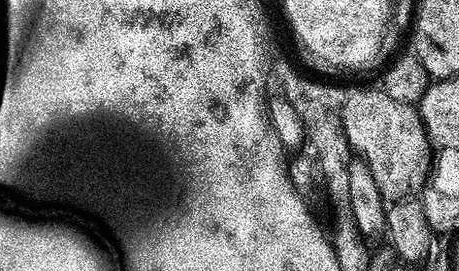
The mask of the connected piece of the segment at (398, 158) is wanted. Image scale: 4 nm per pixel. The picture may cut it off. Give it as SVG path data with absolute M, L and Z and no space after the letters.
M381 87L357 89L354 93L349 91L343 103L342 125L352 152L367 163L371 176L375 178L375 187L379 187L386 202L407 201L416 198L424 190L433 168L433 148L429 145L429 136L417 105L391 99L391 95L387 95Z

